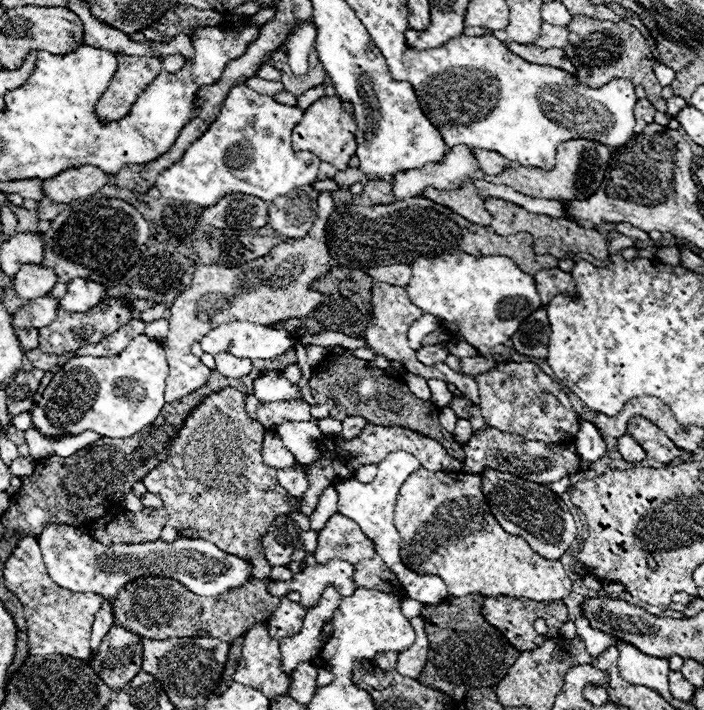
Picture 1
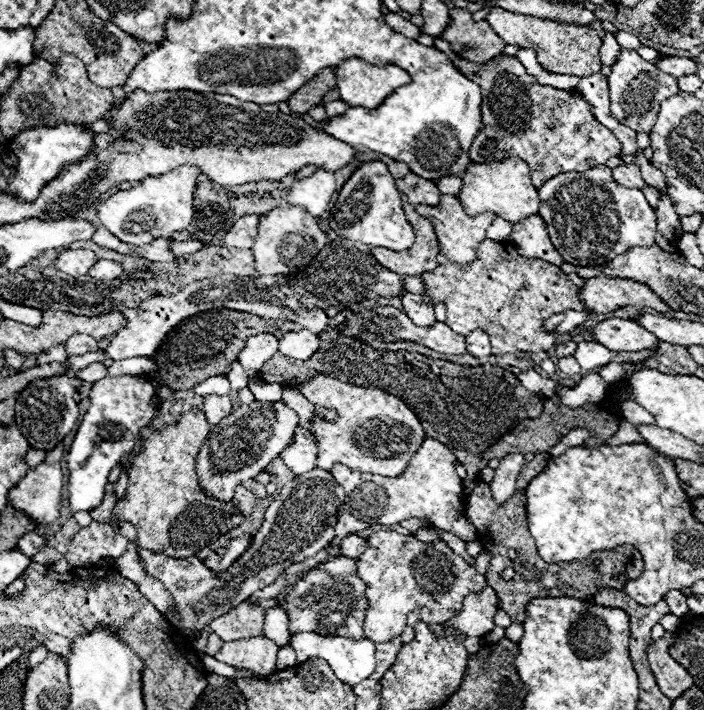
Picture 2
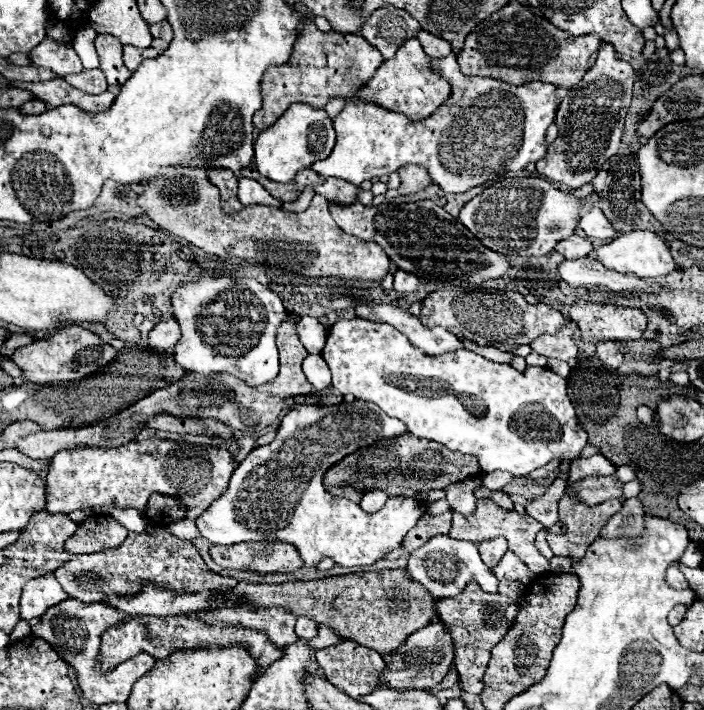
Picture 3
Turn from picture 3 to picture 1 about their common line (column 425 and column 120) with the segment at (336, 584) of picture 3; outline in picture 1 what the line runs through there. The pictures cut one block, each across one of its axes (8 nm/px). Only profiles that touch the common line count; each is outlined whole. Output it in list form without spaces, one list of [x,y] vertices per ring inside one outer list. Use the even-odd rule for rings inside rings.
[[[142,576],[136,578],[132,582],[128,582],[124,588],[118,590],[116,598],[112,600],[112,616],[114,616],[114,624],[122,626],[130,632],[134,632],[140,638],[152,638],[152,640],[166,640],[166,638],[184,638],[184,636],[212,636],[212,638],[220,638],[228,644],[232,644],[232,640],[236,640],[238,636],[246,634],[256,622],[260,620],[268,620],[270,618],[270,610],[266,610],[264,606],[264,598],[260,602],[260,594],[246,594],[244,588],[226,592],[222,596],[196,596],[192,594],[188,588],[184,588],[180,582],[172,580],[172,578],[164,578],[164,576]]]

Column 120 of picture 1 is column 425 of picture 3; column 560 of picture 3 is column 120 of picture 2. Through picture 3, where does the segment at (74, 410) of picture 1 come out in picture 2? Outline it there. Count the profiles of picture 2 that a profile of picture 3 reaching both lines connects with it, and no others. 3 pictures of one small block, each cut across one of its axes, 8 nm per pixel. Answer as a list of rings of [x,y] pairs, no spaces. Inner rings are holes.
[[[120,376],[98,380],[90,388],[90,408],[82,416],[76,430],[74,442],[66,456],[68,464],[68,502],[70,516],[76,512],[98,508],[104,500],[104,488],[108,484],[110,470],[122,460],[124,454],[132,452],[140,440],[140,430],[150,424],[158,408],[152,406],[152,386],[138,376]]]

